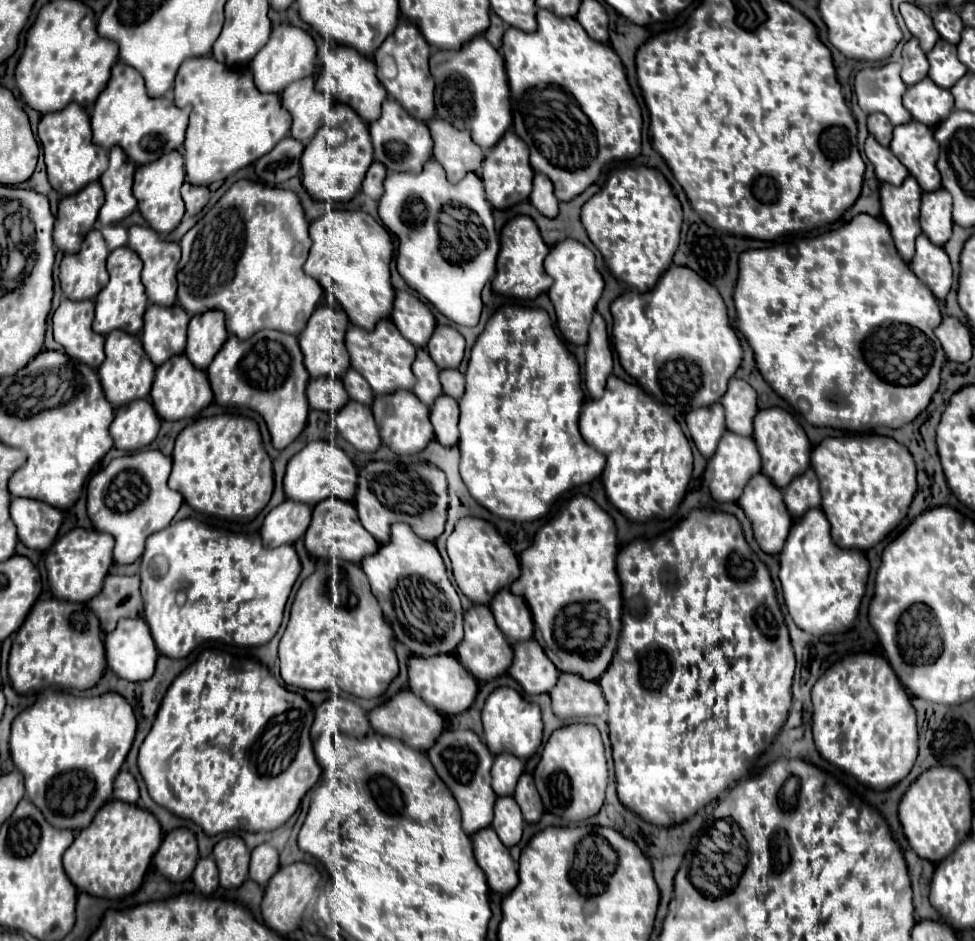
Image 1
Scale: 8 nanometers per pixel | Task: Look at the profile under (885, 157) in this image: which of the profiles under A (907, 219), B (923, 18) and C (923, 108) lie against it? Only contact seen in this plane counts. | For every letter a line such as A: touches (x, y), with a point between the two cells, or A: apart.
A: touches (894, 184)
B: apart
C: apart

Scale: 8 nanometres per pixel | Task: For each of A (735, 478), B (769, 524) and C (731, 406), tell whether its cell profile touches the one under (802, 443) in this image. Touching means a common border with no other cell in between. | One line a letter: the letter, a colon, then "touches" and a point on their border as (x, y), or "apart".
A: touches (758, 452)
B: touches (771, 480)
C: touches (752, 422)

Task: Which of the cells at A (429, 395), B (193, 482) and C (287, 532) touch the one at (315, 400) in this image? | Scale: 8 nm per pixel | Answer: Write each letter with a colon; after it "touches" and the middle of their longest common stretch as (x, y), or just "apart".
A: apart
B: apart
C: apart

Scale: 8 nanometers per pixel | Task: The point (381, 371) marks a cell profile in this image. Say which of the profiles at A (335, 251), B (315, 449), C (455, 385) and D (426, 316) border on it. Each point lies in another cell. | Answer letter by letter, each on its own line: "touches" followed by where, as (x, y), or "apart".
A: touches (366, 328)
B: apart
C: apart
D: touches (401, 333)

